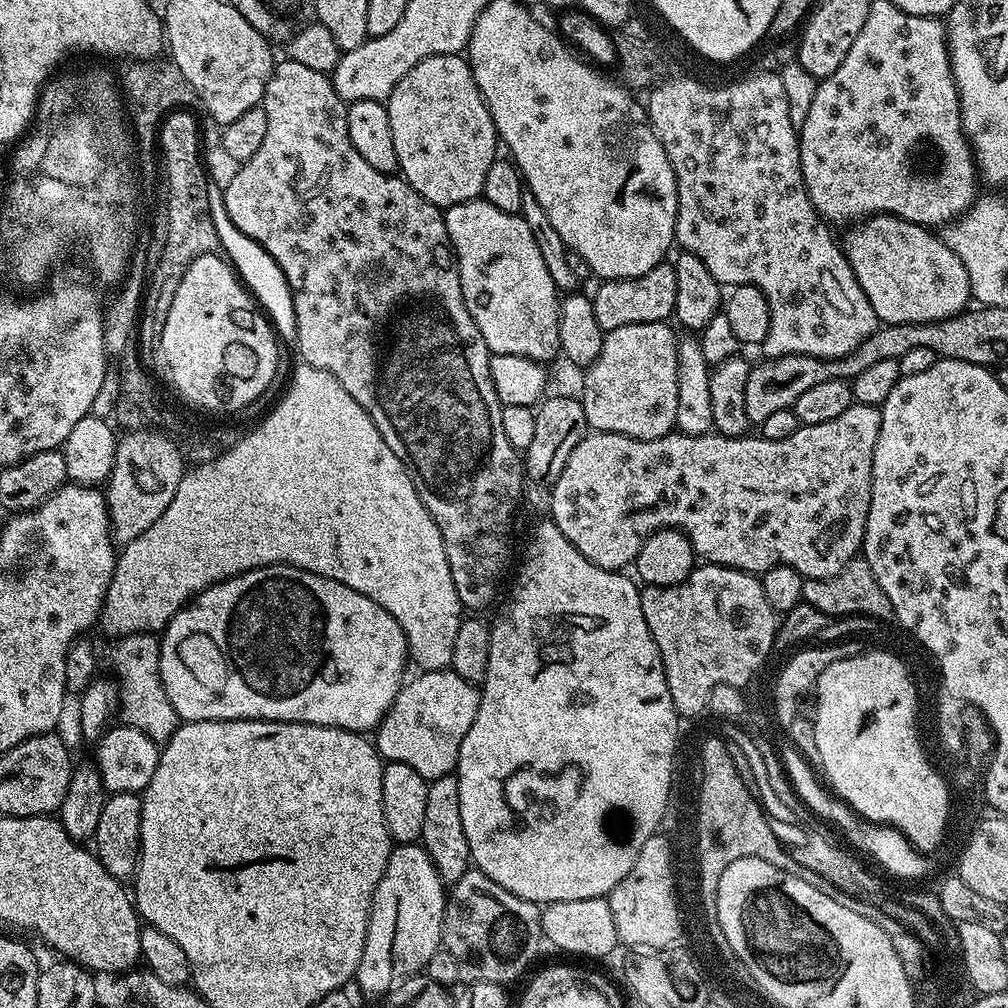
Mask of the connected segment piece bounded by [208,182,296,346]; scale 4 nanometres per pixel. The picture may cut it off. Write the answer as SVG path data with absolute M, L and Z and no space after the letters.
M212 182L209 183L208 190L210 215L218 232L223 255L230 261L244 287L254 297L257 305L266 313L277 337L283 343L285 340L288 346L295 345L296 319L294 318L294 306L292 305L292 292L288 288L282 270L276 265L274 258L270 258L270 254L266 254L266 250L262 246L258 246L258 242L254 242L249 236L242 234L242 230L238 230L238 226L234 226L230 214L226 214L226 198L224 197L223 187L219 183L216 185L216 182Z

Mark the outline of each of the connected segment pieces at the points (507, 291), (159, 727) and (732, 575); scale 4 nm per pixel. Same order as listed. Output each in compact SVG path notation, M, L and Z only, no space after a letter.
M483 198L455 204L444 212L448 240L460 272L462 298L489 353L514 354L548 362L559 353L558 314L561 293L556 287L530 226L514 212L503 212Z
M135 632L119 637L112 648L112 668L119 687L119 719L129 728L145 732L151 740L167 742L176 732L178 717L160 677L160 641L153 633Z
M704 562L693 567L692 573L674 586L659 588L649 584L641 587L640 601L646 626L650 626L650 634L654 634L654 642L658 642L658 654L662 654L670 698L674 698L676 714L681 718L696 716L703 708L707 709L714 693L725 686L729 689L743 689L744 676L748 676L760 663L762 652L776 643L778 614L770 602L766 602L766 594L762 594L759 579L750 572Z

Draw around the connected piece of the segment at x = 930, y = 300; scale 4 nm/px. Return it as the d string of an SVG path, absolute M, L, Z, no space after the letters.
M881 214L862 220L848 231L846 240L842 242L844 256L850 262L866 298L870 298L877 321L884 324L925 324L956 316L969 307L972 291L966 266L962 266L958 254L954 254L954 250L950 250L933 229Z

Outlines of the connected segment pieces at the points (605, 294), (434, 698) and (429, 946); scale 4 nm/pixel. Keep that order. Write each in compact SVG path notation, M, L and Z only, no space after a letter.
M668 262L634 278L606 280L597 285L596 292L591 293L594 318L598 318L598 326L605 333L618 330L618 326L667 321L674 313L674 298L678 298L678 282L674 279L672 264Z
M448 668L420 672L411 680L401 687L390 710L381 718L374 743L385 761L402 762L431 782L455 773L462 738L474 726L474 714L478 714L480 688Z
M396 844L393 847L386 870L376 887L372 899L372 909L366 930L364 953L358 962L354 977L357 984L368 996L383 997L397 983L409 976L423 973L436 951L441 951L444 934L444 905L446 903L446 885L438 874L430 854L423 844Z

